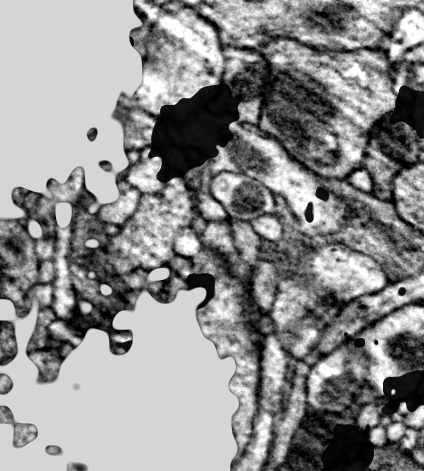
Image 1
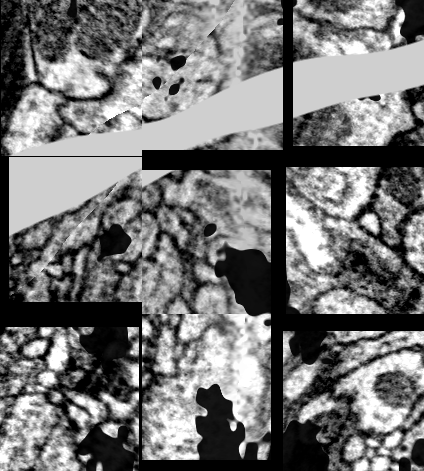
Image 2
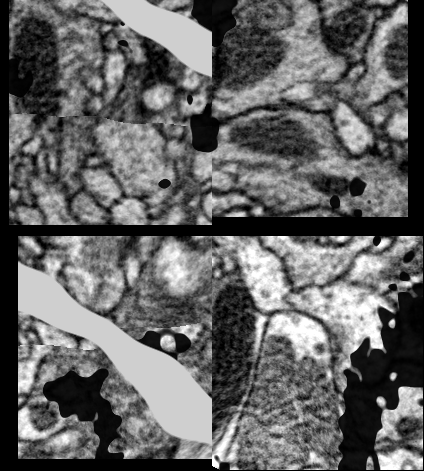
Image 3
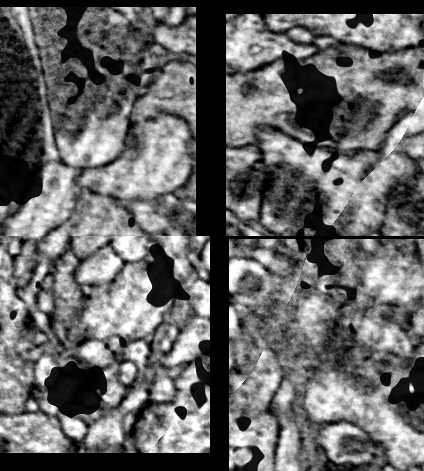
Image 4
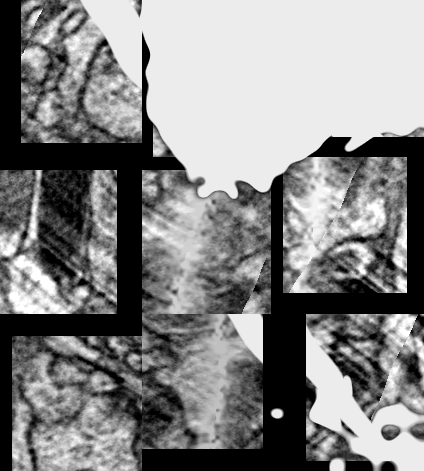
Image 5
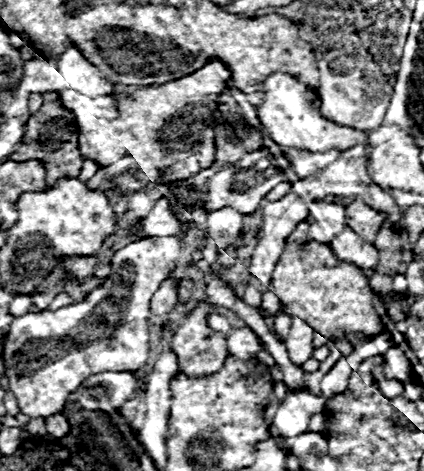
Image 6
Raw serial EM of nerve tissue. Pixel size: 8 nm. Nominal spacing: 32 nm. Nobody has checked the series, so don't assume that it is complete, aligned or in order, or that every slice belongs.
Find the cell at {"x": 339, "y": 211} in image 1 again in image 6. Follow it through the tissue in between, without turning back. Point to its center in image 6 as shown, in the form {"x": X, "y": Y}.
{"x": 242, "y": 186}

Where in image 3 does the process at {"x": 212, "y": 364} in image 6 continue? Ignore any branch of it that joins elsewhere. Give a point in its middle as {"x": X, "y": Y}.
{"x": 114, "y": 285}

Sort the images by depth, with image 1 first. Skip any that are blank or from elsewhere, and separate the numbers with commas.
1, 2, 3, 4, 5, 6

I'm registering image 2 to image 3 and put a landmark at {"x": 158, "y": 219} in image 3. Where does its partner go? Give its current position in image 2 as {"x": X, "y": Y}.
{"x": 166, "y": 233}

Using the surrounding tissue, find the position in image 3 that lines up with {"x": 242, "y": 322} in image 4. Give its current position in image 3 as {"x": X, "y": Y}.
{"x": 39, "y": 378}

